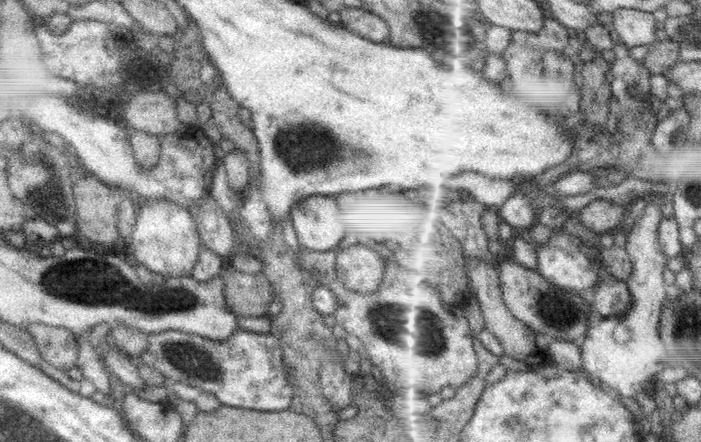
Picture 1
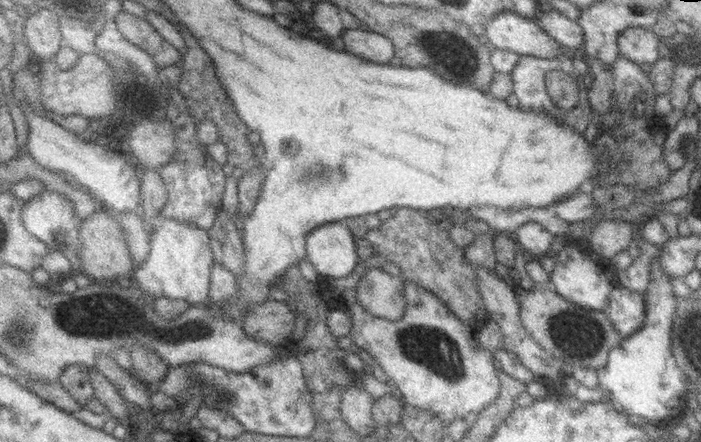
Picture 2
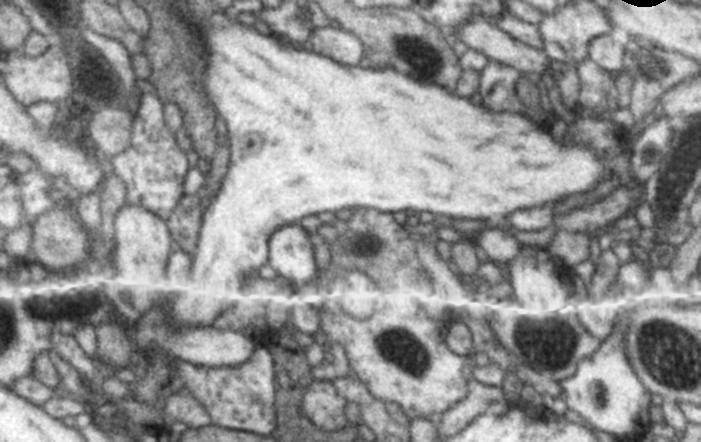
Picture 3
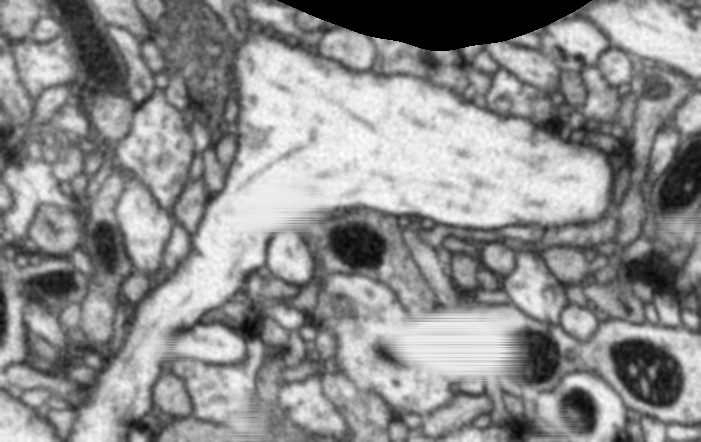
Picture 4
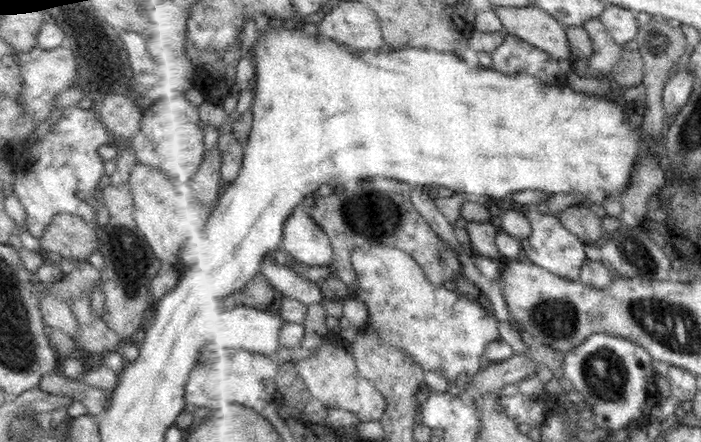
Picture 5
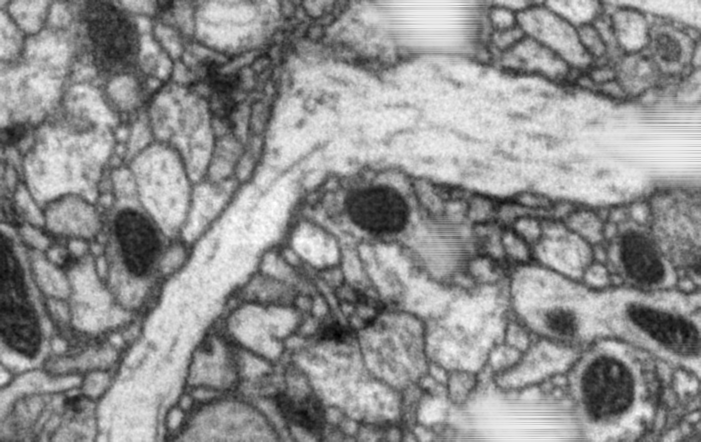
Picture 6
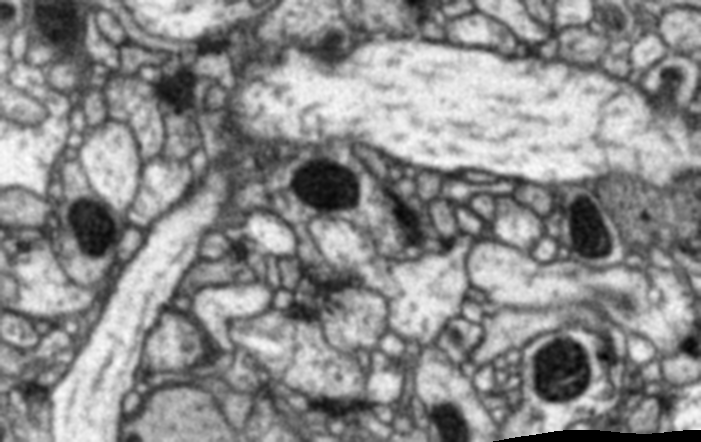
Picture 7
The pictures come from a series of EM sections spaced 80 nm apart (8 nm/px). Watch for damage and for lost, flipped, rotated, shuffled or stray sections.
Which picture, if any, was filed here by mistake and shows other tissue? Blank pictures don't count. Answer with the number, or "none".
none

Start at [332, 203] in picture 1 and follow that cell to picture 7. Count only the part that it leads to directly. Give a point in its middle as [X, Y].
[268, 229]

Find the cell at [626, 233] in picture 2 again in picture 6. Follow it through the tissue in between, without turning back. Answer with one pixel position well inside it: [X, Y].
[585, 223]

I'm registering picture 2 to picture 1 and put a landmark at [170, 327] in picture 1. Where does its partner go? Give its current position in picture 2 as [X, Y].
[189, 358]

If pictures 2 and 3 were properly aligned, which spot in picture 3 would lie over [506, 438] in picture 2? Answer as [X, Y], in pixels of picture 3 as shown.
[470, 441]

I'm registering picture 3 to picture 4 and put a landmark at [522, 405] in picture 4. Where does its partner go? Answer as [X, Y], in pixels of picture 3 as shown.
[542, 394]

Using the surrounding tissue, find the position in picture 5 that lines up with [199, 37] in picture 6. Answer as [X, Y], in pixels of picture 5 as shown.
[186, 42]

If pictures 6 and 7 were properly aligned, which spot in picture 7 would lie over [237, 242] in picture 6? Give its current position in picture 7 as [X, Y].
[189, 226]

